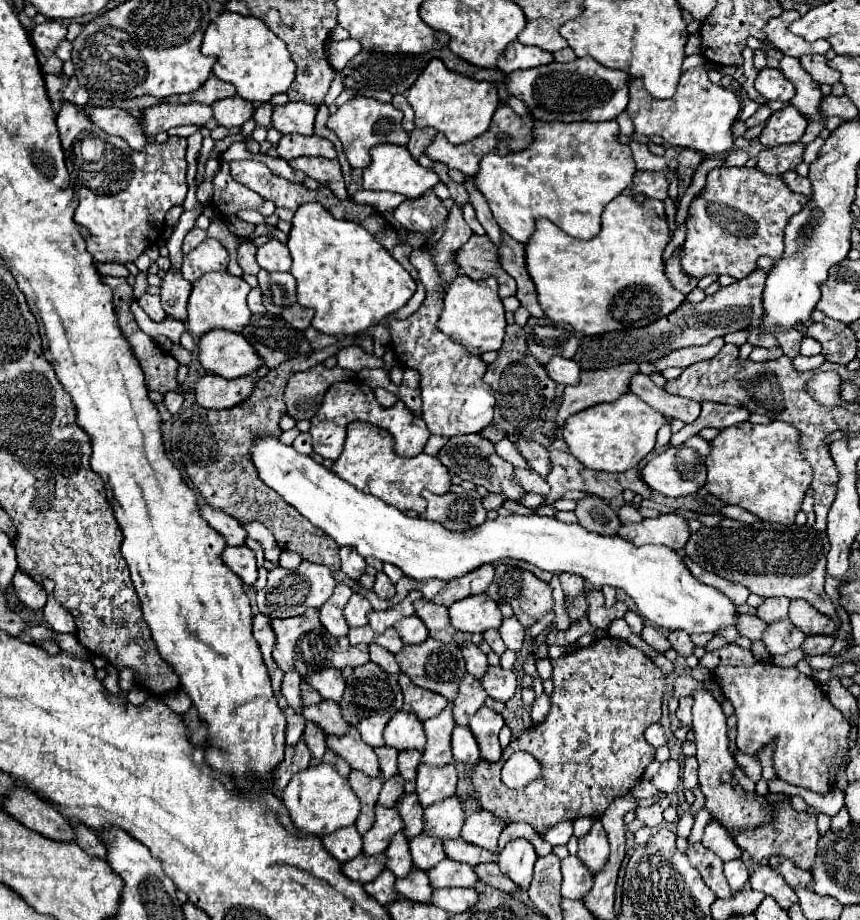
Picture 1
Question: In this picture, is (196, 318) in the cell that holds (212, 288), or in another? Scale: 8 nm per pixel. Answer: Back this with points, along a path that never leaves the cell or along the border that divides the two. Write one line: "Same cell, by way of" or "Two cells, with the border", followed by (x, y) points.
Same cell, by way of (203, 303)

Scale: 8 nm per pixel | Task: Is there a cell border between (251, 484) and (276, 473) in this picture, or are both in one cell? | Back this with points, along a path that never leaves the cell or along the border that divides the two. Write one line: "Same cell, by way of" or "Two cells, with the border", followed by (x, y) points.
Two cells, with the border (279, 436), (256, 436), (251, 445), (251, 463), (255, 466), (261, 481), (267, 487), (276, 491), (291, 507), (294, 507), (307, 519)

